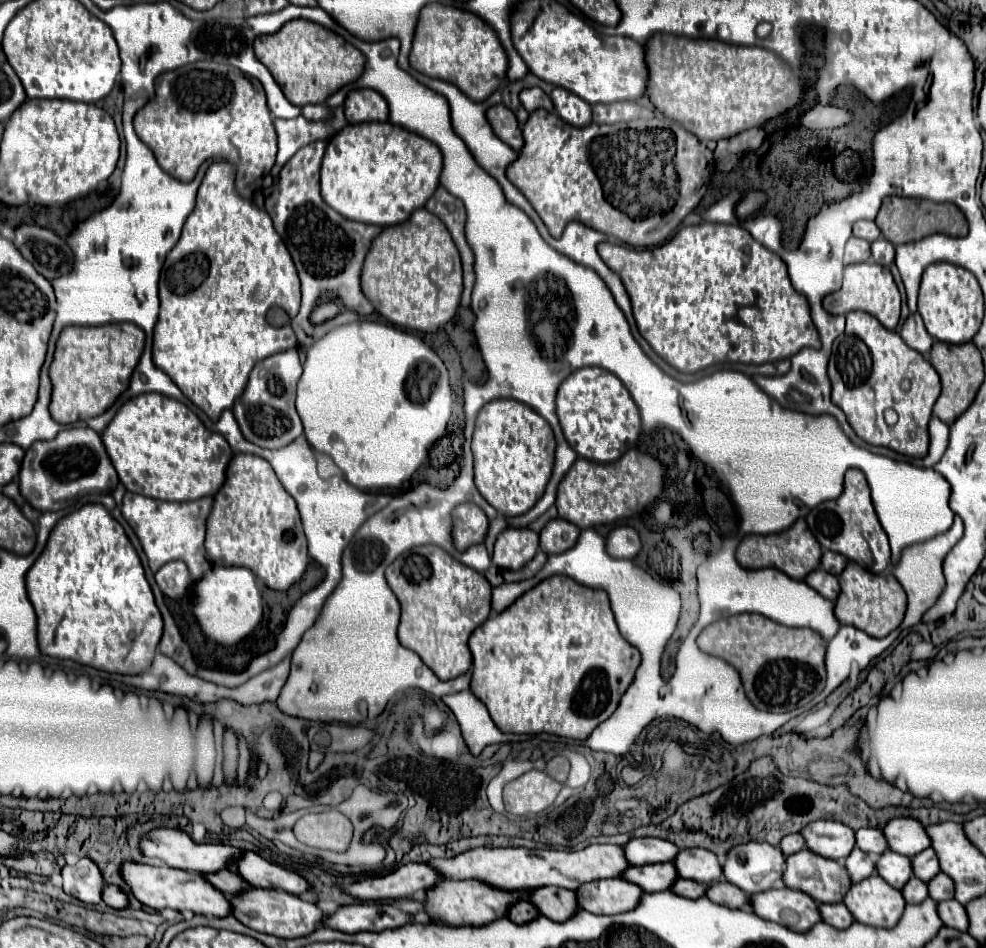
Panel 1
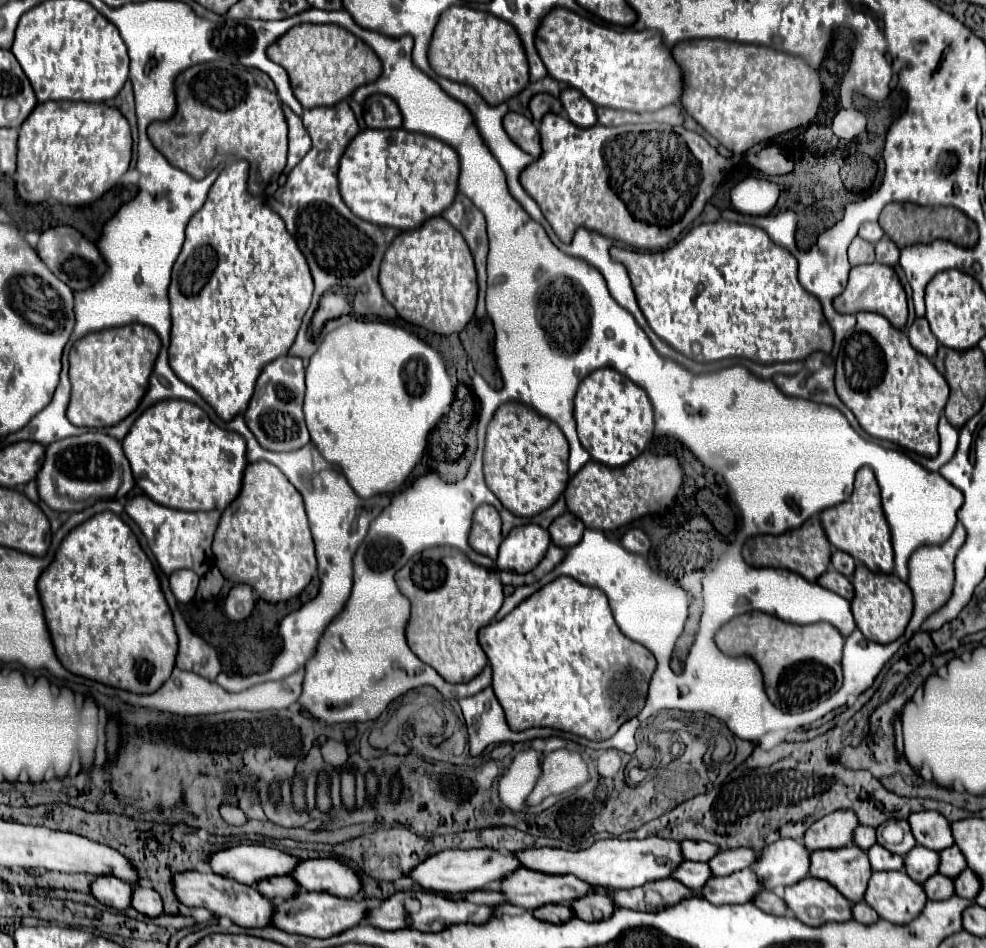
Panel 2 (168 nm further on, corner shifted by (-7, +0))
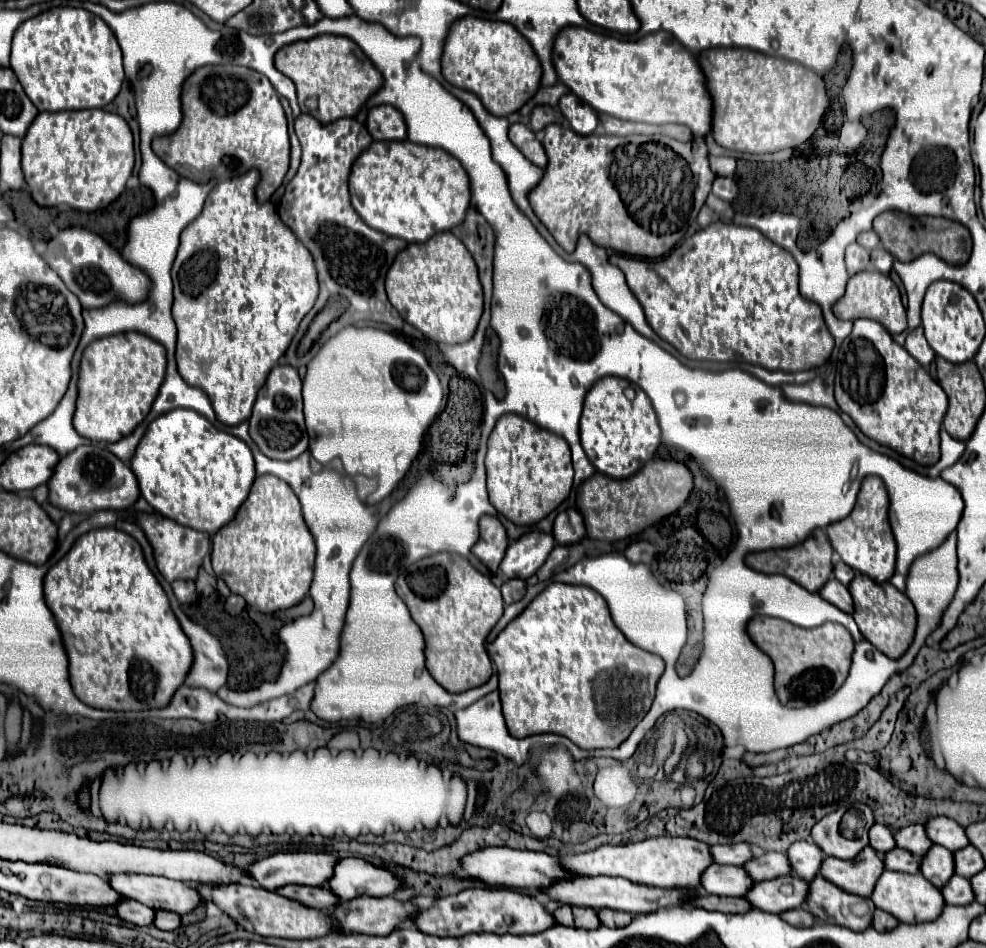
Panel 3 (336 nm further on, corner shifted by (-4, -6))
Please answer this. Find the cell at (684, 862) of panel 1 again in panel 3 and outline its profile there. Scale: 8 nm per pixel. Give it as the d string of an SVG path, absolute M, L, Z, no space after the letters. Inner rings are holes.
M759 853L753 861L745 863L747 873L755 881L765 881L765 879L775 879L781 875L791 875L791 865L785 853Z

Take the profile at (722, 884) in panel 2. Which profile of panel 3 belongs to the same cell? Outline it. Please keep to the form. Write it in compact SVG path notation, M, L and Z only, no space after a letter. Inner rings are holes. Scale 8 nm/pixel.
M791 875L777 877L771 881L759 881L747 893L747 899L755 903L757 909L767 913L783 913L789 909L797 909L805 905L809 893L809 883Z

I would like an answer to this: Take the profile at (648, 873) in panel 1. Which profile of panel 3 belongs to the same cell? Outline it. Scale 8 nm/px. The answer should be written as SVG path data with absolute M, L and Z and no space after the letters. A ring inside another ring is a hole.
M713 863L701 877L701 887L719 897L745 897L755 881L747 877L745 867L733 865L717 865Z

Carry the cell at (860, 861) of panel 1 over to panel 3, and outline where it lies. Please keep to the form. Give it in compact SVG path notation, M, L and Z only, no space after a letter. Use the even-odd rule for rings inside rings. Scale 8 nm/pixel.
M897 847L885 853L883 861L887 869L903 871L903 873L919 873L919 867L921 867L921 859L917 855L911 855L911 851L903 851Z

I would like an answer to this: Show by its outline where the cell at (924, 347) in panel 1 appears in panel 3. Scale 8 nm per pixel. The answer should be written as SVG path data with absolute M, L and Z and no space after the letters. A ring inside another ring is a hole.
M917 327L915 331L909 331L907 341L905 341L905 349L927 369L935 357L935 351L929 347L925 335L923 335L923 327Z

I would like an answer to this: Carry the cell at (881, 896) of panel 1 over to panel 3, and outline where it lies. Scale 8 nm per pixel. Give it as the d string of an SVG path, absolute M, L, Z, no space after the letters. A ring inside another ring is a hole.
M885 871L879 881L877 881L877 887L871 895L873 903L895 915L901 923L923 923L923 921L933 921L941 915L943 907L945 907L945 899L943 899L943 893L939 887L935 887L933 883L929 883L921 873L897 873L897 871Z

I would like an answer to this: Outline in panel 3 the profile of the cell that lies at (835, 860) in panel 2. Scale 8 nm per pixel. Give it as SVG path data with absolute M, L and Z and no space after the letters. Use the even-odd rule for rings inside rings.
M865 847L855 859L825 857L821 865L821 875L825 879L863 897L871 897L871 891L875 889L875 883L883 871L883 859L873 847Z

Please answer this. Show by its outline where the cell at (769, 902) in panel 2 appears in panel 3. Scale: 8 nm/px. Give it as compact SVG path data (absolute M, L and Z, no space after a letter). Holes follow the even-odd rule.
M791 909L781 915L789 925L795 925L795 927L813 927L817 921L813 915L809 915L807 909Z

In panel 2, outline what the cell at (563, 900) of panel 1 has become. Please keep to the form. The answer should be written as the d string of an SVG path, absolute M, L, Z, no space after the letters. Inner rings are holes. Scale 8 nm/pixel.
M588 893L586 897L580 897L578 901L572 901L570 905L574 917L582 919L582 921L600 921L612 915L614 905L610 901L610 897L606 897L604 893Z

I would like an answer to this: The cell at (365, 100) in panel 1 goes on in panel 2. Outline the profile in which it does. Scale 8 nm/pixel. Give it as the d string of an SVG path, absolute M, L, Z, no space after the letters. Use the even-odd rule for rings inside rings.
M372 95L364 103L364 121L372 129L398 129L402 115L394 99L388 95Z

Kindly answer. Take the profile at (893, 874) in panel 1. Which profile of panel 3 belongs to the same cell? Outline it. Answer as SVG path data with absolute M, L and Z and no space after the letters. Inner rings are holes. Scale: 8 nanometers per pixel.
M933 845L931 851L923 857L921 873L935 883L935 887L943 887L955 875L955 853L947 851L945 847Z

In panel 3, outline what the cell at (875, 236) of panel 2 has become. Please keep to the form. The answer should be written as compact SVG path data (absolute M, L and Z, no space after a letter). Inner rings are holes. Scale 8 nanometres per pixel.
M865 231L865 233L861 233L859 237L857 237L857 243L861 245L861 247L865 247L865 249L875 249L877 245L879 245L879 237L877 237L877 233L875 231Z

